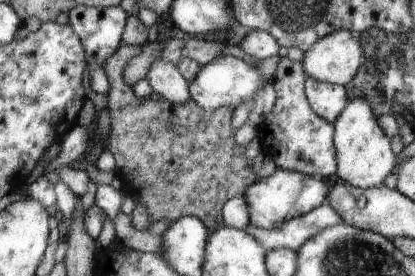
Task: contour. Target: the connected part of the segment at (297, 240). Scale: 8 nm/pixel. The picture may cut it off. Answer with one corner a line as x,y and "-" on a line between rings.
322,203
309,213
283,222
280,226
271,229
263,229
253,224
249,224
243,229
257,239
258,244
265,247
268,252
281,248
296,251
321,230
340,223
344,223
341,215
330,205

